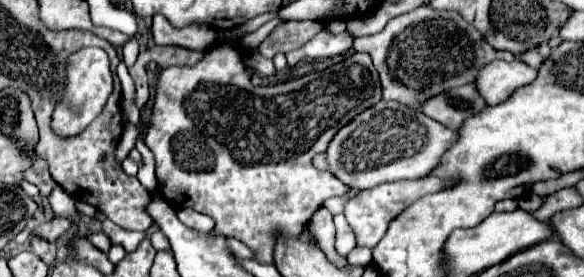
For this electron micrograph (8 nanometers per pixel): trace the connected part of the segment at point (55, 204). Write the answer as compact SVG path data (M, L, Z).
M54 187L52 189L52 193L48 195L48 201L50 201L50 207L52 207L52 211L56 213L56 215L72 215L74 217L74 223L80 219L80 215L78 215L78 211L76 211L76 207L74 207L74 197L72 195L68 195L62 187Z

